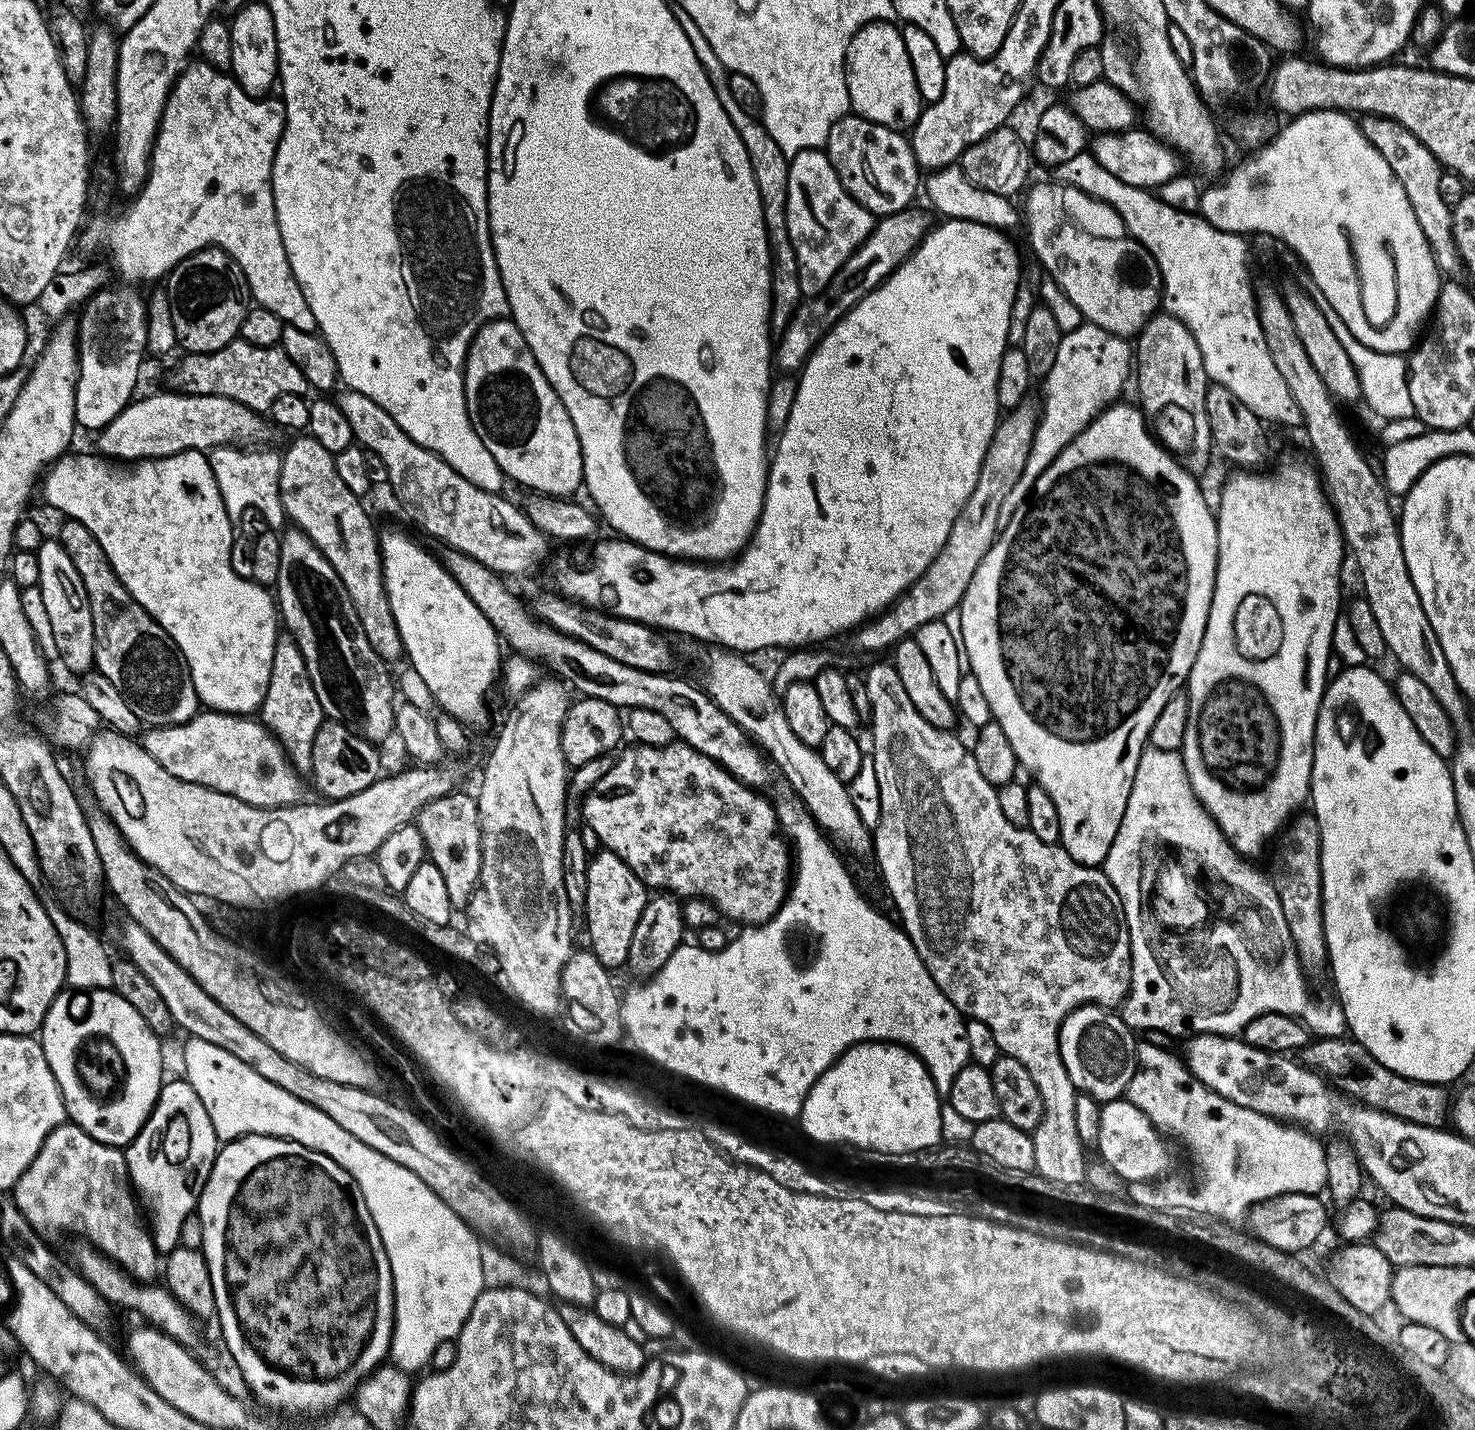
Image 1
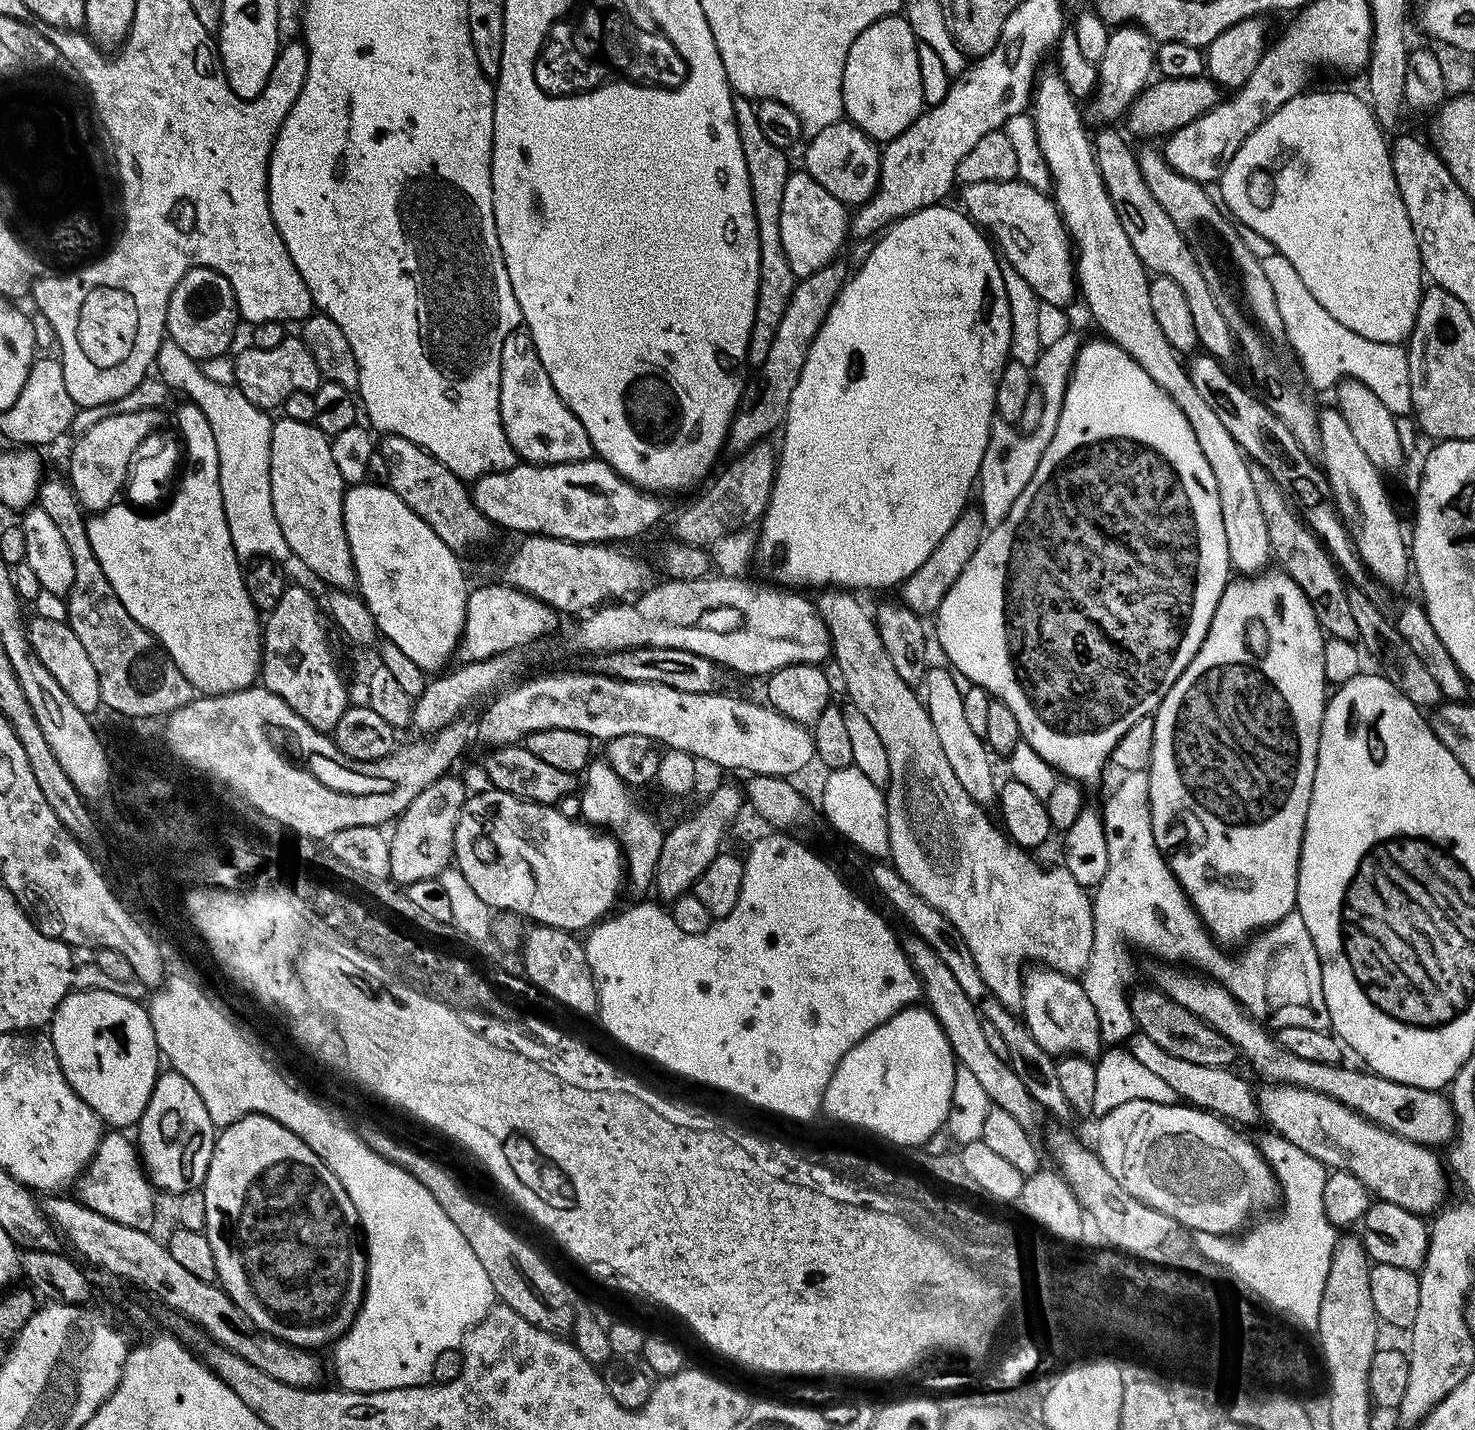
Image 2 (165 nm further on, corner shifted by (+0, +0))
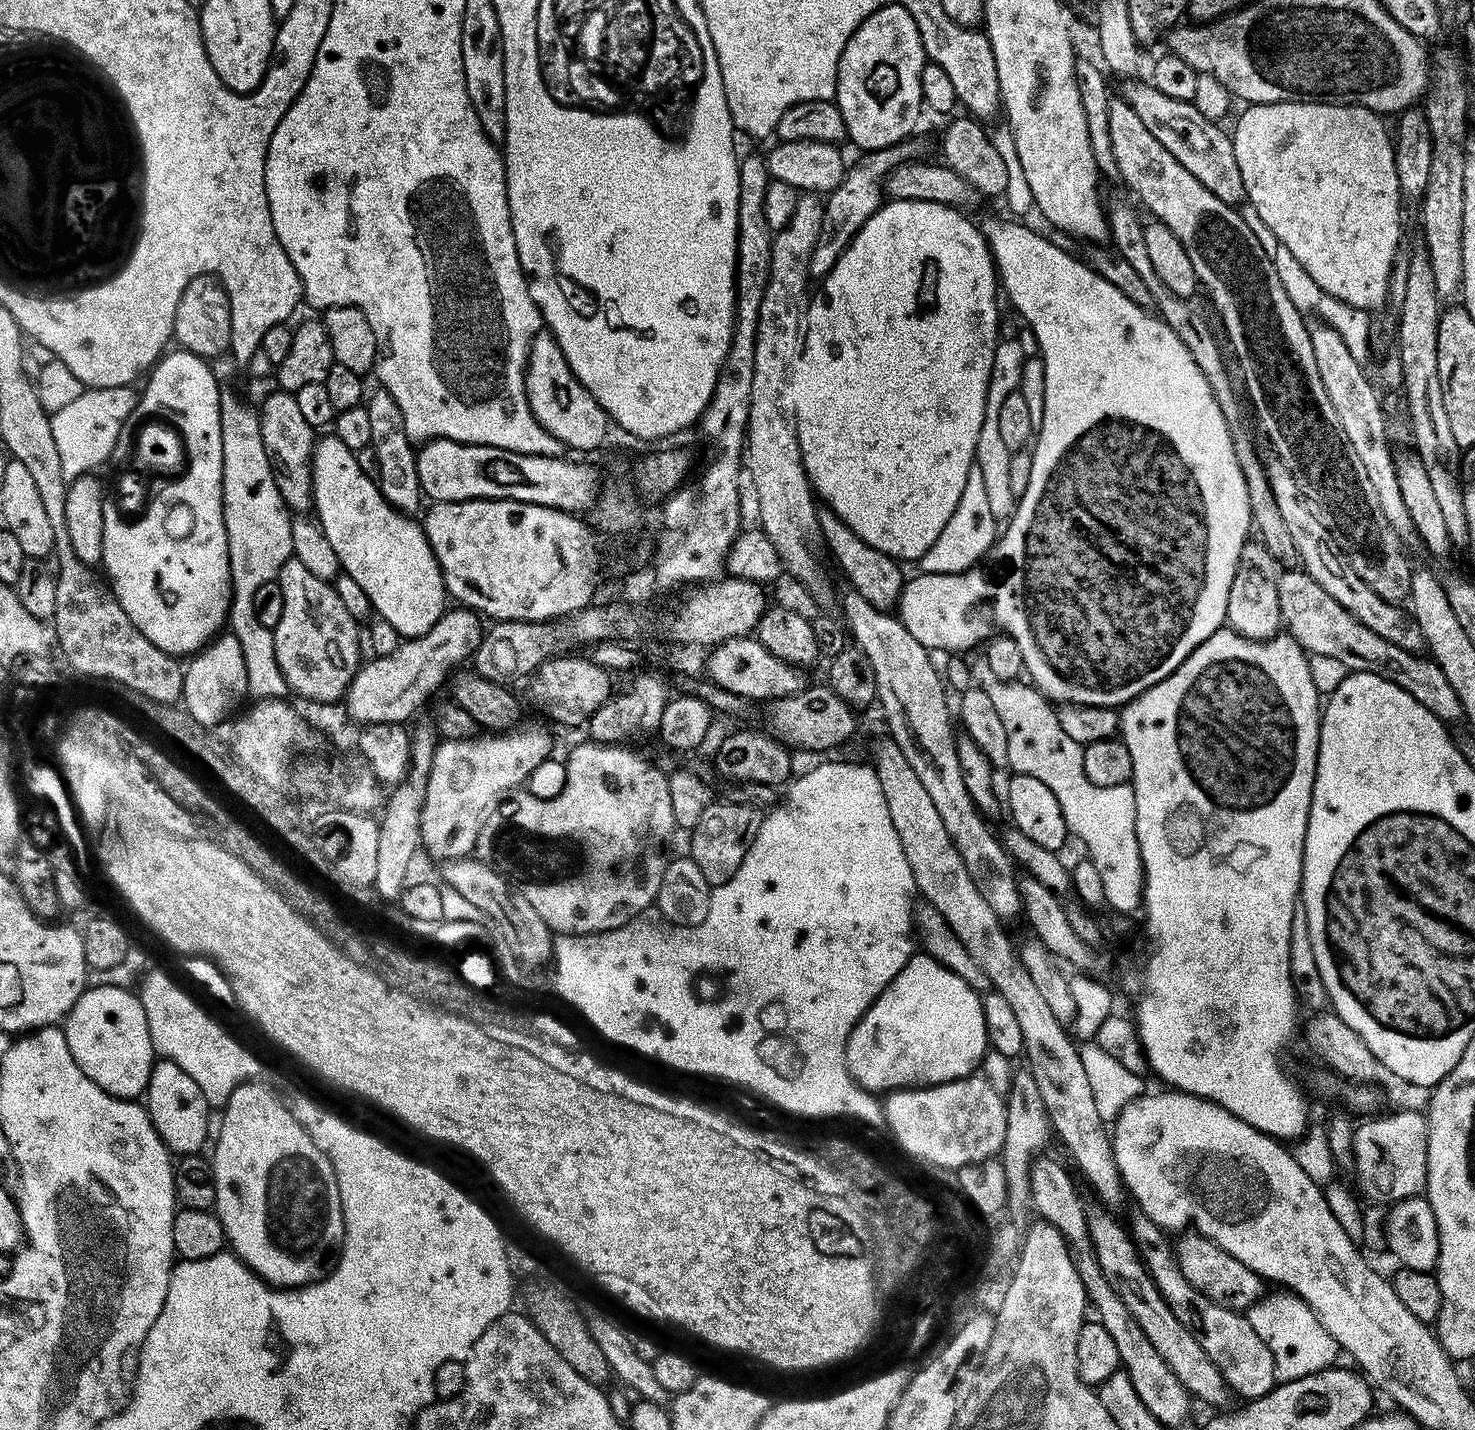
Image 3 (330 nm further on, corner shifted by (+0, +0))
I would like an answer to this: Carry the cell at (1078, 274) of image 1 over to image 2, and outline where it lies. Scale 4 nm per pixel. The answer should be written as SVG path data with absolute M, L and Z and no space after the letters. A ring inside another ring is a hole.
M1019 178L1006 182L976 182L963 185L959 190L963 211L991 237L999 255L1013 264L1041 301L1067 309L1072 295L1077 295L1078 281L1074 248L1055 199Z

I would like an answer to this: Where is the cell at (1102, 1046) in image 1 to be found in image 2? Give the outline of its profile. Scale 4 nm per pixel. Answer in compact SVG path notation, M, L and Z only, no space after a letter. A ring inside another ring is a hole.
M1032 966L1023 973L1022 983L1022 1019L1042 1050L1053 1058L1071 1054L1095 1061L1101 1055L1102 1041L1098 1014L1094 1010L1094 1005L1090 1003L1090 998L1086 998L1086 990L1079 979L1064 976L1047 966Z

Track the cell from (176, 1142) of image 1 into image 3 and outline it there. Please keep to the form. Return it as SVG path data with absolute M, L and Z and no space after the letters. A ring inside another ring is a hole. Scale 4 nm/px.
M163 1058L153 1063L151 1078L148 1079L146 1089L146 1107L160 1141L168 1147L169 1152L196 1154L201 1151L200 1147L208 1136L210 1109L204 1093L199 1089L194 1078L182 1070L177 1063Z

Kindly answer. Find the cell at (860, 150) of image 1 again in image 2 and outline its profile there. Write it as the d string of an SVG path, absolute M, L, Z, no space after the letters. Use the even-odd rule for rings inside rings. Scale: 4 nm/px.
M841 118L826 126L826 130L818 130L818 134L807 142L809 144L804 152L803 171L808 172L810 178L814 178L818 186L822 186L822 190L830 190L830 194L834 194L834 198L838 198L846 206L868 203L880 182L881 149L872 137L847 119Z

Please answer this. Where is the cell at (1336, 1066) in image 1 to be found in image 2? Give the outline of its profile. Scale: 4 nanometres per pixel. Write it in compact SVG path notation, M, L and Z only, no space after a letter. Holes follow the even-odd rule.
M1135 988L1129 993L1128 1005L1134 1017L1137 1029L1151 1038L1156 1045L1168 1054L1200 1066L1227 1068L1235 1065L1239 1052L1232 1042L1221 1032L1214 1030L1197 1015L1190 1013L1184 1006L1179 1006L1161 990Z

